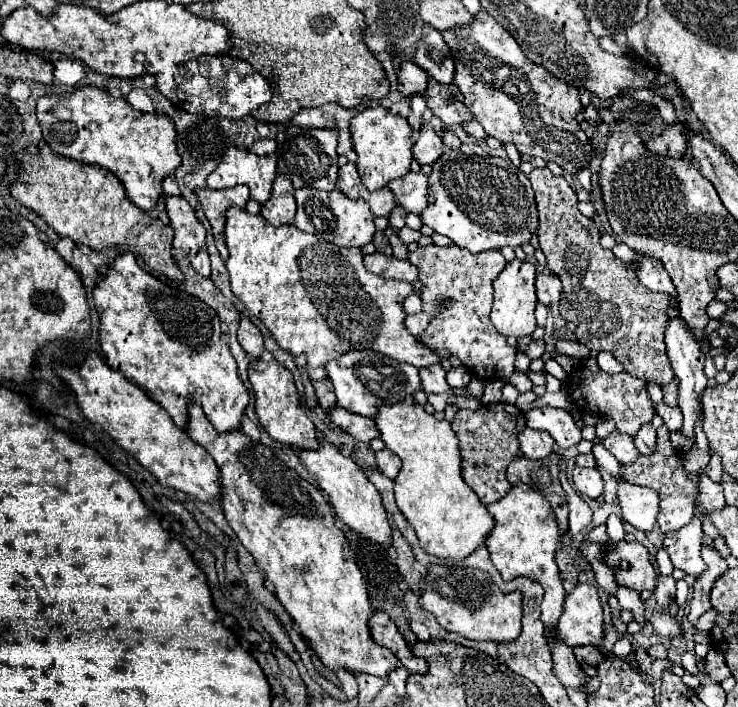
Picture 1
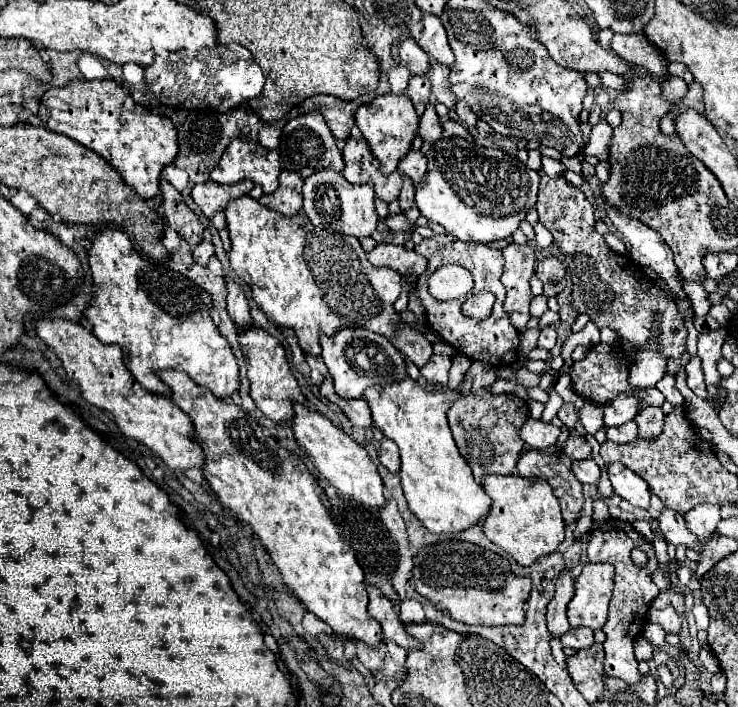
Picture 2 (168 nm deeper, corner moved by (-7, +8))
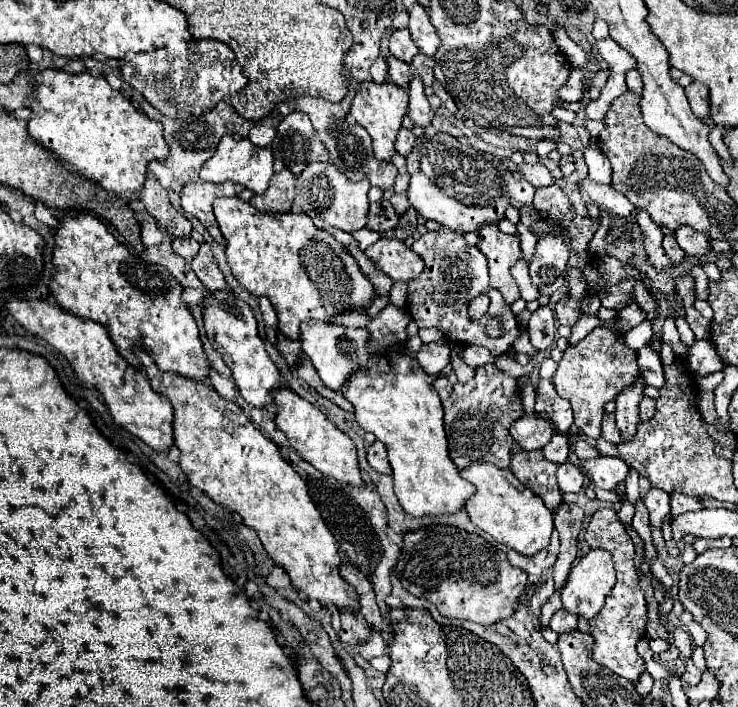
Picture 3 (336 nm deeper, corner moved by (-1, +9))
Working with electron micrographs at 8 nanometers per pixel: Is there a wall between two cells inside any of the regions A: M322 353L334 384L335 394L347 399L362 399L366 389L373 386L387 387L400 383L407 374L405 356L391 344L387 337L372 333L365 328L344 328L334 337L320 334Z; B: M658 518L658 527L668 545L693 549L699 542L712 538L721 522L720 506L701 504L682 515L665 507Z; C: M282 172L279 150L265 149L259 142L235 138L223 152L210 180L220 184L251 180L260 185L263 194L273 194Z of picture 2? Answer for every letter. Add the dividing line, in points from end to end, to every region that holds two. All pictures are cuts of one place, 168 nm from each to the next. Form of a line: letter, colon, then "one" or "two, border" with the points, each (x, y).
A: one
B: two, border (683, 515), (686, 526), (700, 540)
C: one

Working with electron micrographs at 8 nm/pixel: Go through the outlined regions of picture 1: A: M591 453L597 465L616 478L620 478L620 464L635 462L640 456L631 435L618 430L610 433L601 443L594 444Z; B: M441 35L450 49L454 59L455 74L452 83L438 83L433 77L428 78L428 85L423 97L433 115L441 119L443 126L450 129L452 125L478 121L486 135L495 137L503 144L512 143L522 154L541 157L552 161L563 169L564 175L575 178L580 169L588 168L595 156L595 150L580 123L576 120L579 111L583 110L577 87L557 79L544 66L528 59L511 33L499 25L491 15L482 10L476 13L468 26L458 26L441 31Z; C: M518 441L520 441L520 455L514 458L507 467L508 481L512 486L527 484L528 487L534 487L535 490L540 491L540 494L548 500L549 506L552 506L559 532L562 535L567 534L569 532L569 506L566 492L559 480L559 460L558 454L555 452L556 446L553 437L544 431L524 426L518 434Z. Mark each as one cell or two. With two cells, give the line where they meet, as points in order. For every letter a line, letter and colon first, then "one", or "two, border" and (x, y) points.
A: two, border (601, 442), (610, 453), (620, 463)
B: two, border (452, 82), (459, 90), (462, 102), (473, 119)
C: two, border (554, 452), (539, 459), (520, 455)

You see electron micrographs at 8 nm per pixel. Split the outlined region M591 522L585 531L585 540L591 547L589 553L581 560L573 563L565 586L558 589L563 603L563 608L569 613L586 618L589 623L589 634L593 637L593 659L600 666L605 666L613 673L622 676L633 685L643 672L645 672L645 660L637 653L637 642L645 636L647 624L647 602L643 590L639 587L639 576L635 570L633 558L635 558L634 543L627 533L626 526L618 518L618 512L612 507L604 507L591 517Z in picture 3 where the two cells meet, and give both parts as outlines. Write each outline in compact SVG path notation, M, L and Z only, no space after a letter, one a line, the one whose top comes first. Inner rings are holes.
M604 507L591 517L591 522L585 531L585 540L592 548L603 548L612 554L616 581L613 588L605 597L603 608L589 623L589 634L593 637L593 659L600 666L605 666L613 673L622 676L633 685L643 672L645 672L645 660L637 653L637 642L645 636L647 624L647 602L643 590L639 587L639 576L635 570L633 558L635 558L634 543L627 533L626 526L618 518L618 512L612 507Z
M592 548L581 560L573 563L565 586L558 589L563 608L569 613L586 618L586 621L595 618L604 606L605 597L613 588L616 581L614 560L612 554L603 548Z

